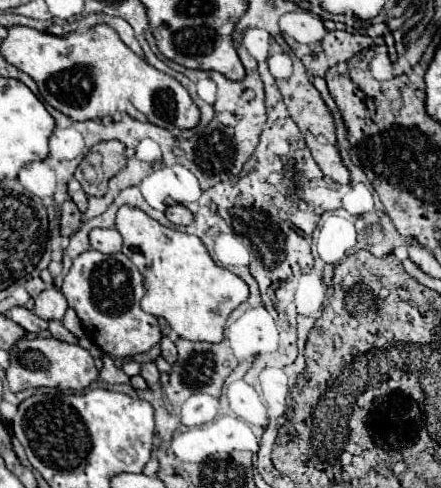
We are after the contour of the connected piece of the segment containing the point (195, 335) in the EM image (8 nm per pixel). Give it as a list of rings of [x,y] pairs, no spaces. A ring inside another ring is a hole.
[[[119,207],[115,229],[123,237],[123,255],[137,265],[145,279],[141,309],[153,317],[163,317],[183,339],[219,343],[229,313],[249,297],[247,283],[215,265],[199,237],[165,227],[137,207]]]

